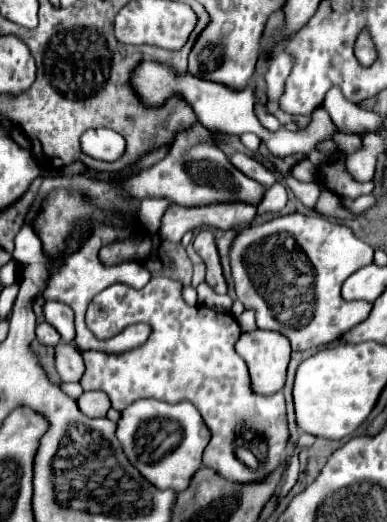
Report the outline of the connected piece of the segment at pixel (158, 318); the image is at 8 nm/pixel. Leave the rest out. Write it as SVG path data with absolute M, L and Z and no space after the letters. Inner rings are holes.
M152 277L150 283L142 289L132 289L128 285L112 285L104 289L92 299L86 311L85 321L88 329L99 339L111 338L132 323L152 325L152 335L142 347L122 355L82 351L86 373L80 385L84 387L84 391L104 391L116 411L124 411L124 407L144 397L156 397L168 403L176 403L182 399L190 401L200 411L204 423L212 433L212 441L204 451L204 465L216 469L222 477L230 481L246 483L262 479L276 467L280 467L286 443L290 439L286 421L286 401L282 391L268 397L260 397L252 391L246 361L232 347L232 335L240 335L240 325L236 323L230 311L220 313L206 305L190 307L182 299L182 285L178 281L172 281L168 277Z

